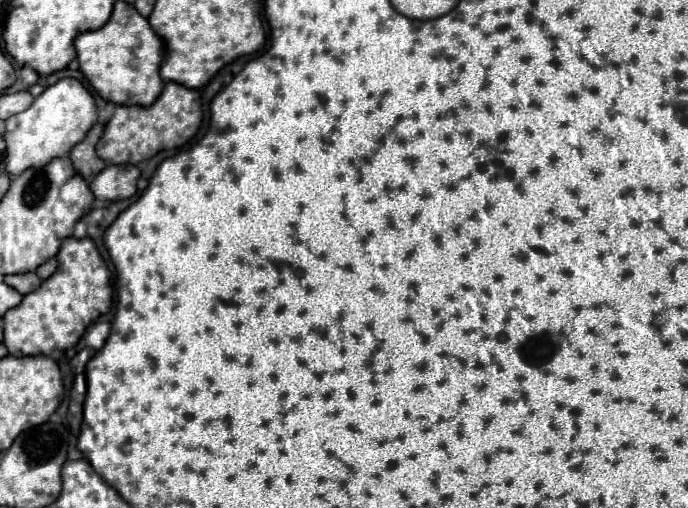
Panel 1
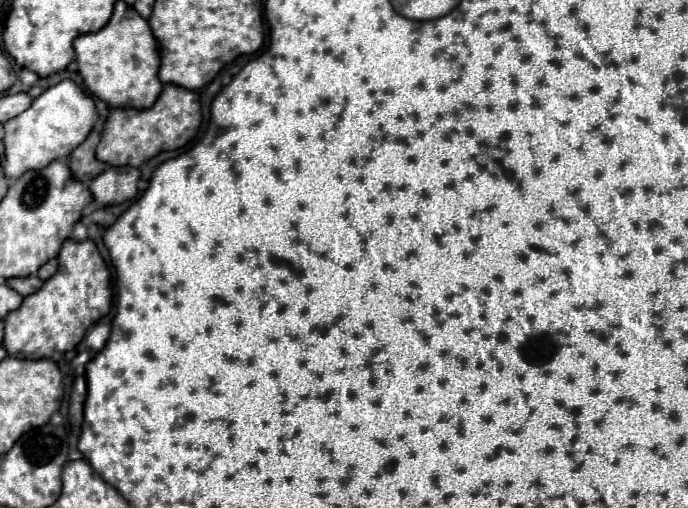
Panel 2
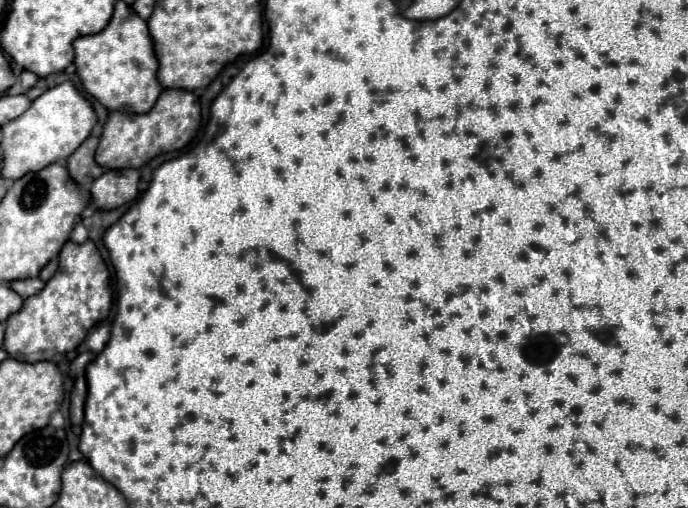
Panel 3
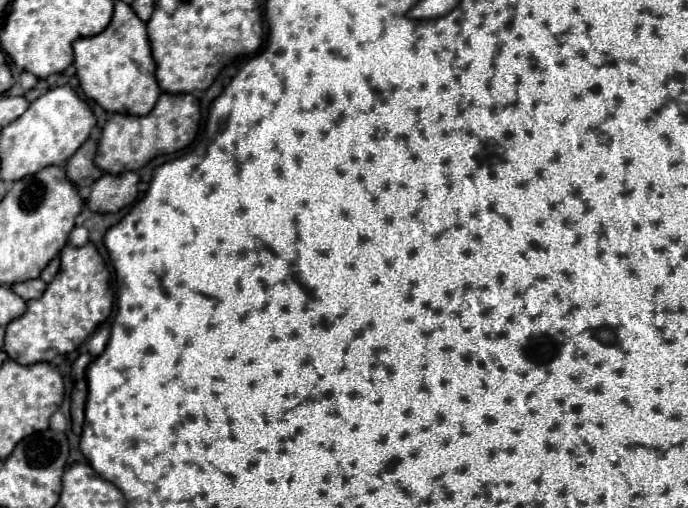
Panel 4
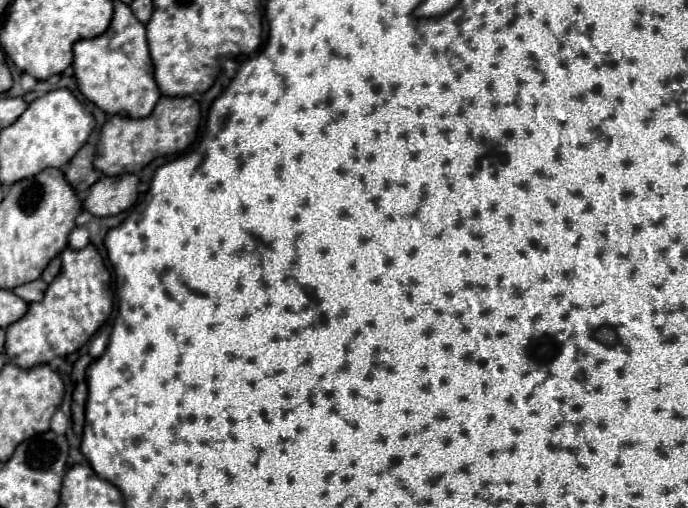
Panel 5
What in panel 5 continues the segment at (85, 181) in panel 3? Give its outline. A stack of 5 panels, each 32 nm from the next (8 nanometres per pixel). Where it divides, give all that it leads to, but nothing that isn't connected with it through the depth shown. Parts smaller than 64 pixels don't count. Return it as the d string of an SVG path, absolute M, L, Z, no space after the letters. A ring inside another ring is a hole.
M88 142L84 144L84 148L80 148L80 152L72 158L72 162L66 166L64 170L64 178L68 180L68 184L76 190L76 194L84 194L92 184L96 184L96 180L102 178L100 172L94 170L92 166L92 156L94 156L94 146Z

